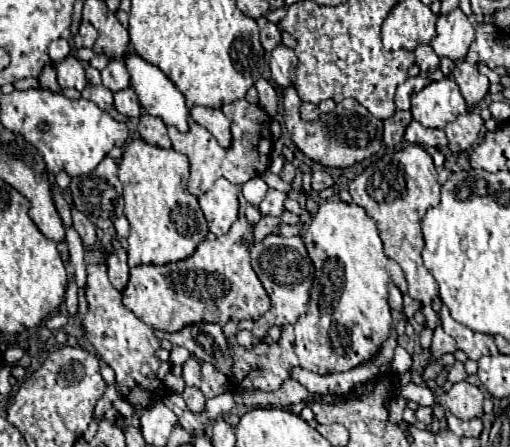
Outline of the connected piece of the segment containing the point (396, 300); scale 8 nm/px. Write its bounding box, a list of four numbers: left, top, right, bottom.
[389,285,403,311]

